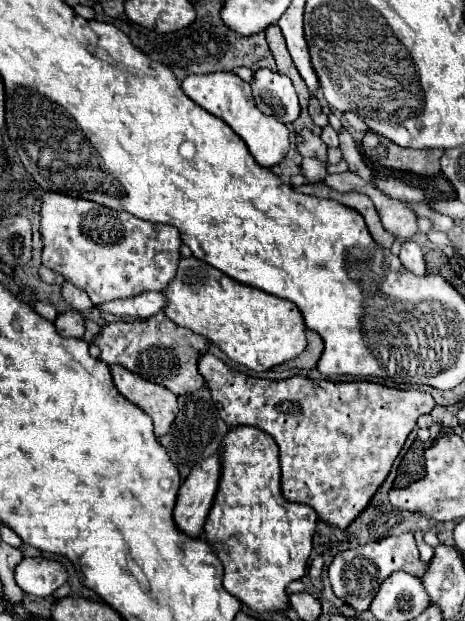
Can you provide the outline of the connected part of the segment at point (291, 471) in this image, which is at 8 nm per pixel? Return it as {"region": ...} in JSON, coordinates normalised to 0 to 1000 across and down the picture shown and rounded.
{"region":[[[439,570],[430,576],[426,599],[443,609],[456,644],[465,644],[469,663],[495,689],[551,686],[594,709],[602,721],[611,802],[671,815],[692,841],[714,847],[723,844],[727,850],[748,850],[748,844],[791,815],[809,786],[830,773],[877,699],[895,686],[899,670],[925,667],[935,654],[933,641],[916,631],[856,628],[809,615],[675,615],[649,605],[619,612],[546,609],[525,599],[495,596],[495,589],[456,570]]]}

